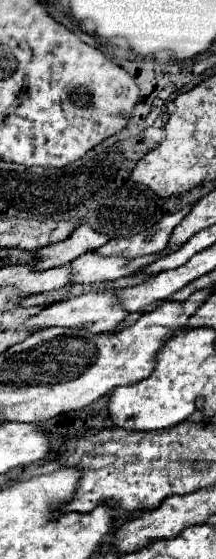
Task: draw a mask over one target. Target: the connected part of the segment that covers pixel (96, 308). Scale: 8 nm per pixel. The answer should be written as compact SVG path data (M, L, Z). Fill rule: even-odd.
M107 289L101 293L85 293L79 297L71 297L71 299L53 303L53 305L45 307L43 311L39 311L35 317L27 319L27 329L35 331L35 329L49 329L49 327L79 327L79 329L87 329L91 333L109 333L125 317L127 317L127 311L123 311L121 307L115 305L113 289Z

